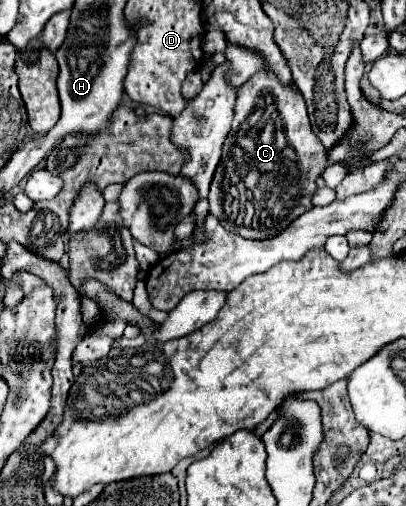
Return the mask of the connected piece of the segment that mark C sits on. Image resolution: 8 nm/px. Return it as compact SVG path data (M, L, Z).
M261 69L237 91L233 129L223 145L223 159L215 171L209 191L209 213L215 215L227 231L235 231L245 239L267 239L283 231L295 217L313 207L311 197L317 191L315 179L325 171L325 147L315 139L307 107L295 83L281 83L275 71Z

